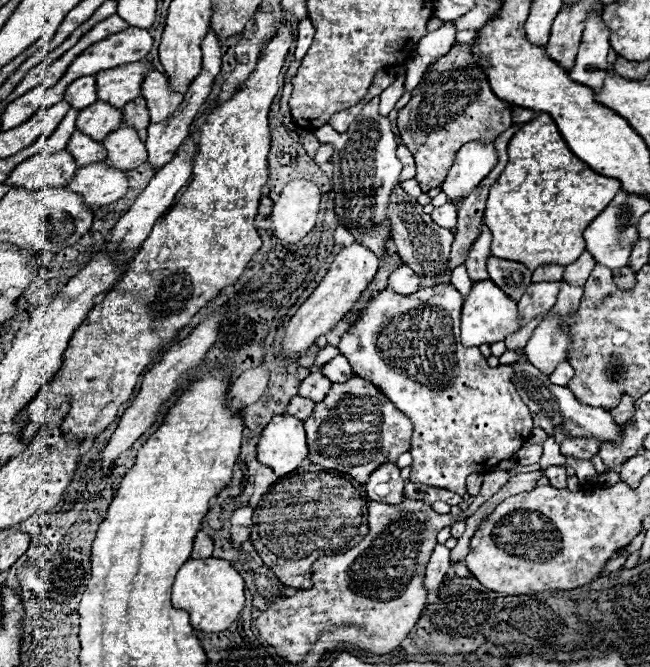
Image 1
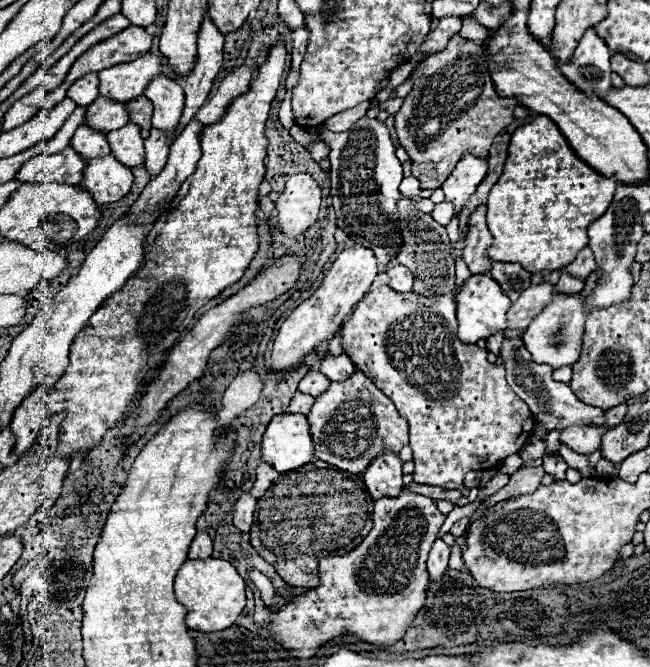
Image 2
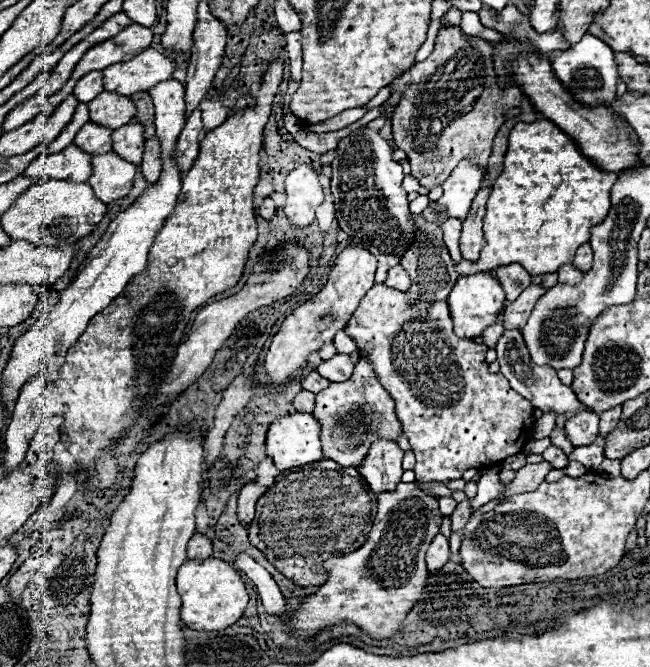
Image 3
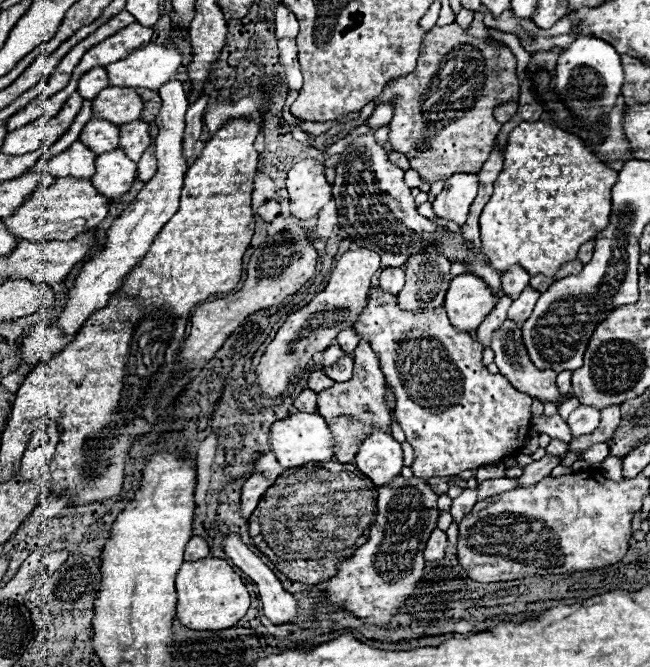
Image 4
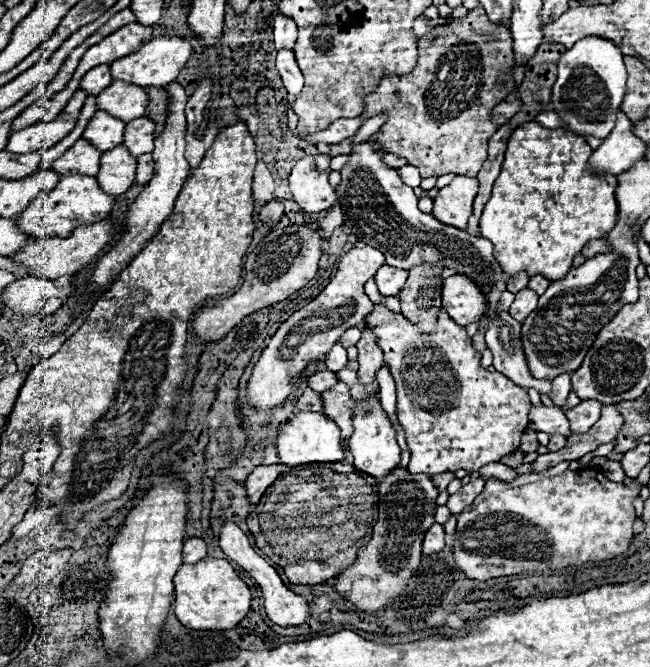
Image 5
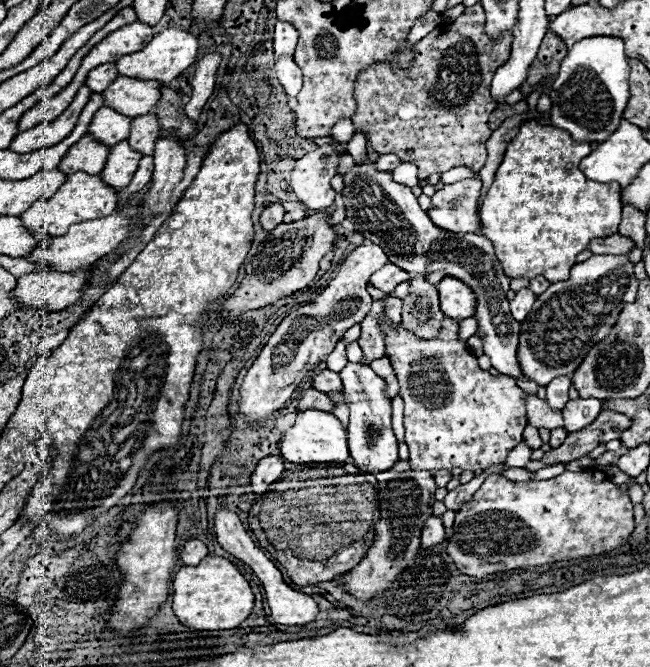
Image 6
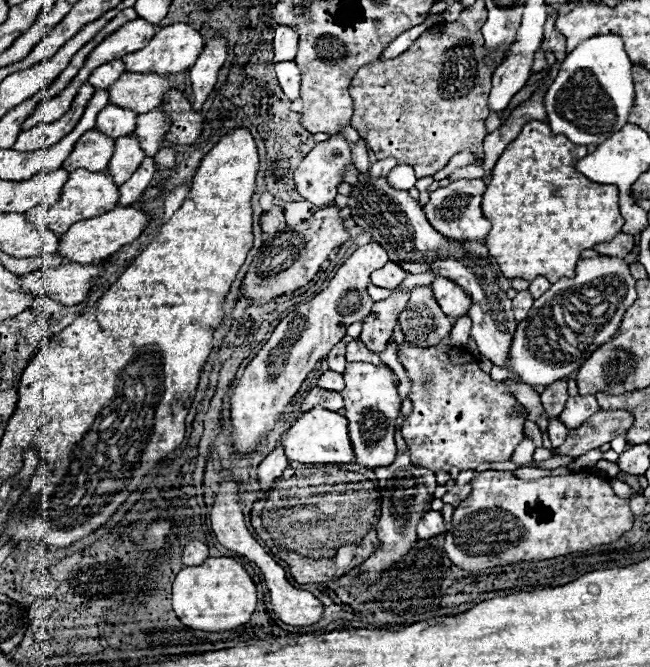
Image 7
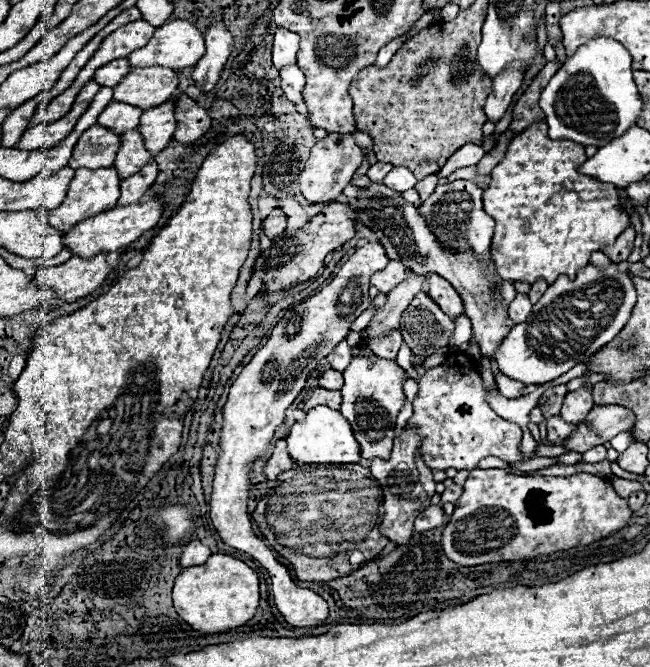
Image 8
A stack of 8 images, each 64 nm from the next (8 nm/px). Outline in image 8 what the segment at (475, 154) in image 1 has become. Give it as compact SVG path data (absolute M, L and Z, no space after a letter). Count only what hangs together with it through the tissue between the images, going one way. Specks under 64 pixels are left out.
M454 180L448 184L438 184L434 194L418 206L418 212L444 248L450 248L454 252L472 250L476 256L490 258L494 220L484 212L482 190L474 182Z

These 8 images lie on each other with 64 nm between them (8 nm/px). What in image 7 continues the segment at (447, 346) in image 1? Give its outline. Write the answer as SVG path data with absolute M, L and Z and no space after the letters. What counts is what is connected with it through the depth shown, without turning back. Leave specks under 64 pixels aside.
M448 338L434 348L418 348L404 342L398 346L398 360L404 364L412 380L412 392L408 398L412 400L414 410L402 426L402 436L410 448L412 464L430 470L446 470L450 466L476 470L482 462L508 462L512 458L514 448L524 438L524 422L520 418L510 418L510 412L518 402L506 394L502 382L492 380L480 370L476 358L466 348L452 346Z

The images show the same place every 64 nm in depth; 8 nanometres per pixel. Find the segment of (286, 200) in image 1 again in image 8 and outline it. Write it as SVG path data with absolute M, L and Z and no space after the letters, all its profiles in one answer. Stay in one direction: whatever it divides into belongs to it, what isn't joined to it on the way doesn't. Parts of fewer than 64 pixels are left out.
M330 132L326 138L318 140L316 146L310 150L310 158L306 160L304 170L300 174L300 180L298 180L304 198L310 200L312 204L334 202L342 194L342 190L350 184L350 178L354 176L354 172L362 164L362 158L364 158L362 148L356 144L352 134Z

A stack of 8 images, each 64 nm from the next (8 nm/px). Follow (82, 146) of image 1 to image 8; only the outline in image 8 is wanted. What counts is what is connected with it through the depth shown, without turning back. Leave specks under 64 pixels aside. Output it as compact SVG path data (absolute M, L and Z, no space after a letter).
M110 102L106 106L106 110L98 116L98 124L124 134L126 130L138 128L142 114L144 114L144 110L140 110L136 106L130 106L124 102Z

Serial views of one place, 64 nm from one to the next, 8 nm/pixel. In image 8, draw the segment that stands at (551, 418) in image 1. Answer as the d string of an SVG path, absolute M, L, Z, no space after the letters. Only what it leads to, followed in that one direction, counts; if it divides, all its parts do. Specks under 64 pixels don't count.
M372 184L370 188L362 188L358 204L354 204L354 208L362 212L356 216L356 220L364 222L370 230L376 232L390 260L402 262L416 274L440 274L454 284L454 288L460 292L464 300L464 310L466 316L472 320L472 330L476 340L480 342L482 354L492 358L496 344L500 344L512 328L508 310L500 304L500 294L496 290L496 284L502 282L496 274L496 266L476 256L474 252L452 252L448 248L442 248L440 242L436 242L436 236L424 224L424 220L420 220L416 206L406 204L400 198L400 192L394 192L384 184Z

